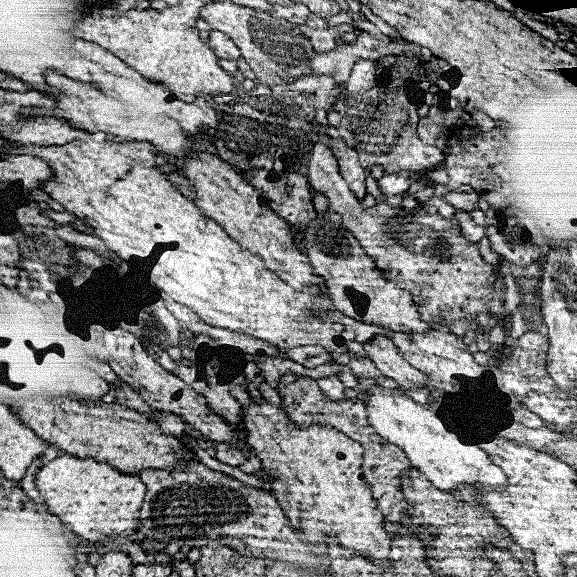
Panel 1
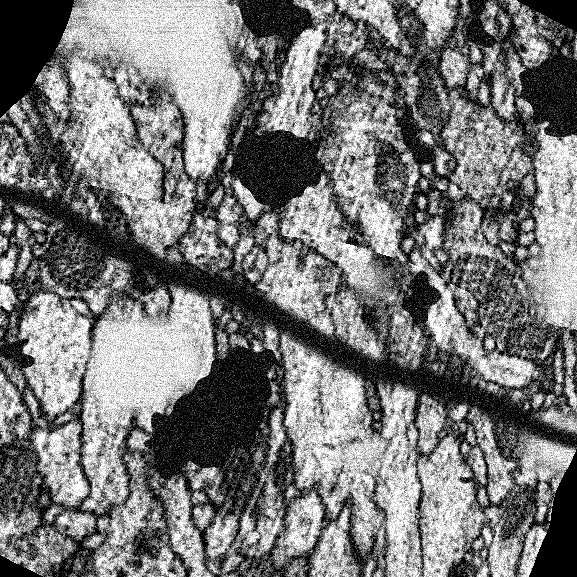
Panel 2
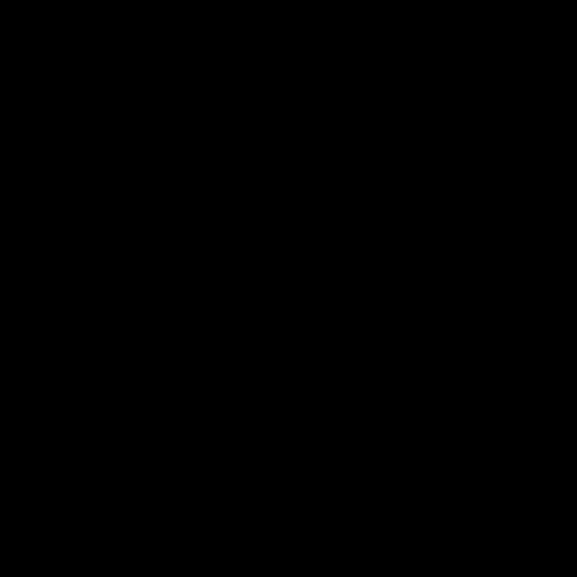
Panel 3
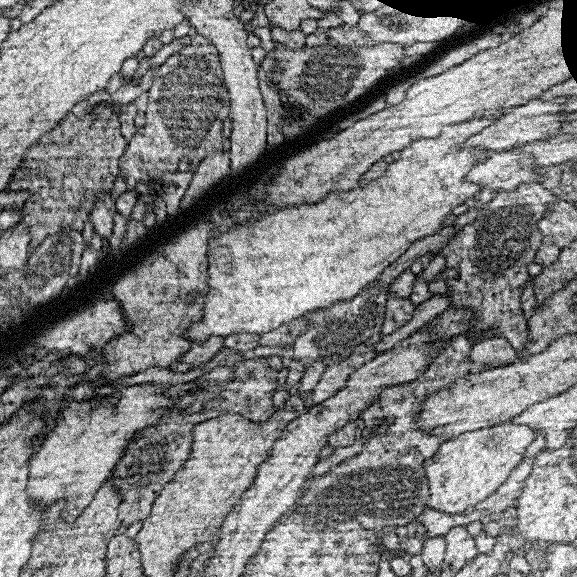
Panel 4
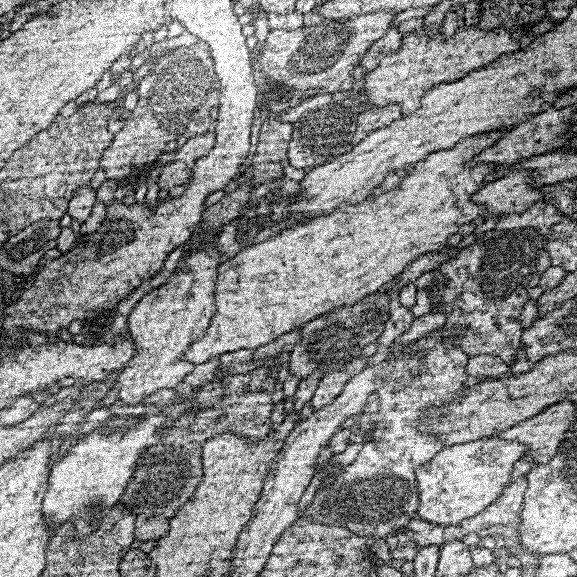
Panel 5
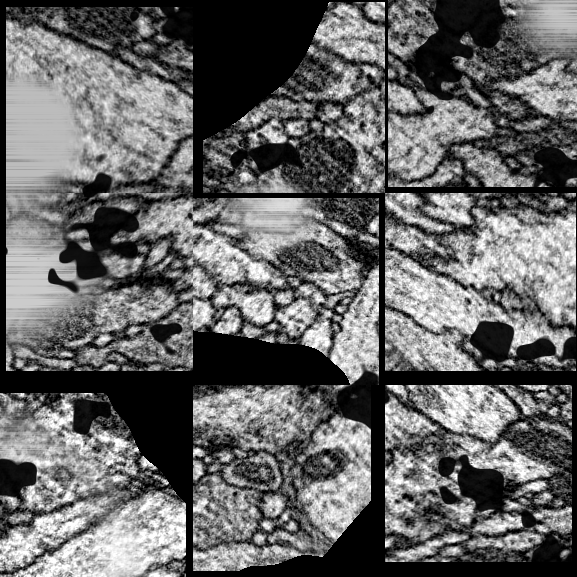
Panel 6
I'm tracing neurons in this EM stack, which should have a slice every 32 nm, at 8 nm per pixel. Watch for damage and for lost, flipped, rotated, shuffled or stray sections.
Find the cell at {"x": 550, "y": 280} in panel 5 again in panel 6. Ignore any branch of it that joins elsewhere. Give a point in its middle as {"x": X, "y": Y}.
{"x": 296, "y": 127}

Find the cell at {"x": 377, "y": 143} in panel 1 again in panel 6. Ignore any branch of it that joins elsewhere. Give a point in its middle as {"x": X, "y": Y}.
{"x": 67, "y": 318}

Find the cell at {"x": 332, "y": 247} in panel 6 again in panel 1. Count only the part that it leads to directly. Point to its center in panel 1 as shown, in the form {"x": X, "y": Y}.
{"x": 278, "y": 52}

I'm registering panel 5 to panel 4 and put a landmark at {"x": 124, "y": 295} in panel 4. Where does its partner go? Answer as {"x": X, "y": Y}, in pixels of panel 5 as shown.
{"x": 138, "y": 325}

